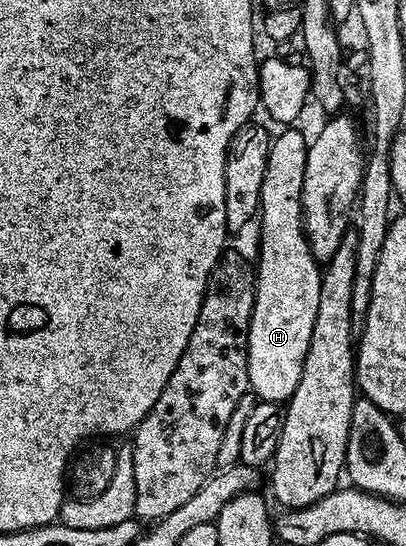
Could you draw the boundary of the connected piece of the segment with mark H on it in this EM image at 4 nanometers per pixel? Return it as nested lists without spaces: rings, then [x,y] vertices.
[[[285,128],[282,134],[272,139],[269,143],[269,155],[267,156],[267,172],[263,172],[263,192],[261,193],[261,208],[259,211],[259,226],[261,222],[261,255],[255,258],[255,277],[257,291],[255,292],[255,308],[249,325],[249,390],[256,394],[263,402],[288,403],[289,397],[295,392],[299,384],[299,376],[303,372],[303,360],[307,356],[307,348],[311,344],[311,328],[315,328],[315,312],[319,312],[319,288],[321,287],[322,267],[317,257],[311,252],[309,242],[305,239],[305,226],[301,223],[301,193],[303,192],[303,172],[307,168],[307,152],[309,143],[296,128]]]

